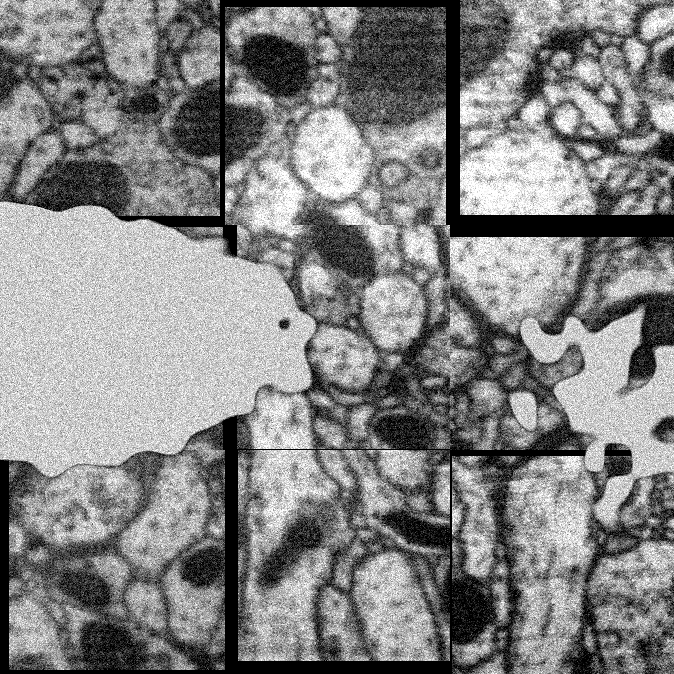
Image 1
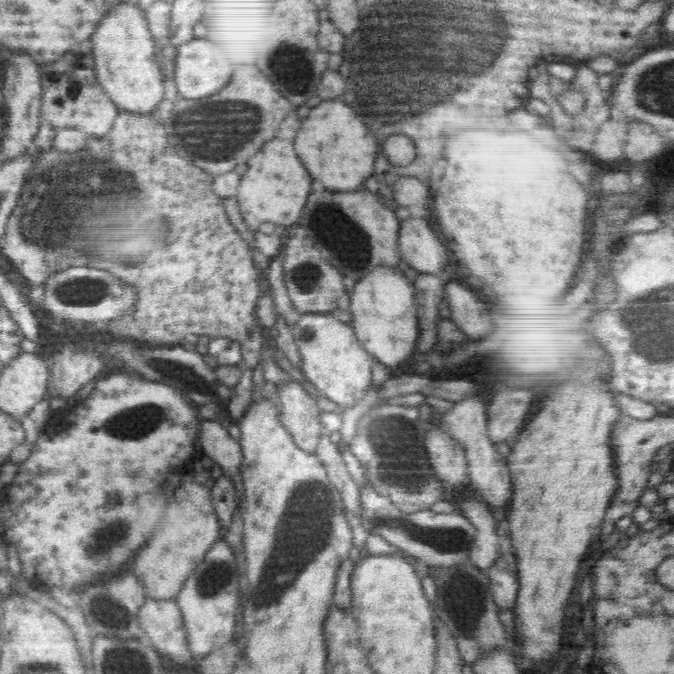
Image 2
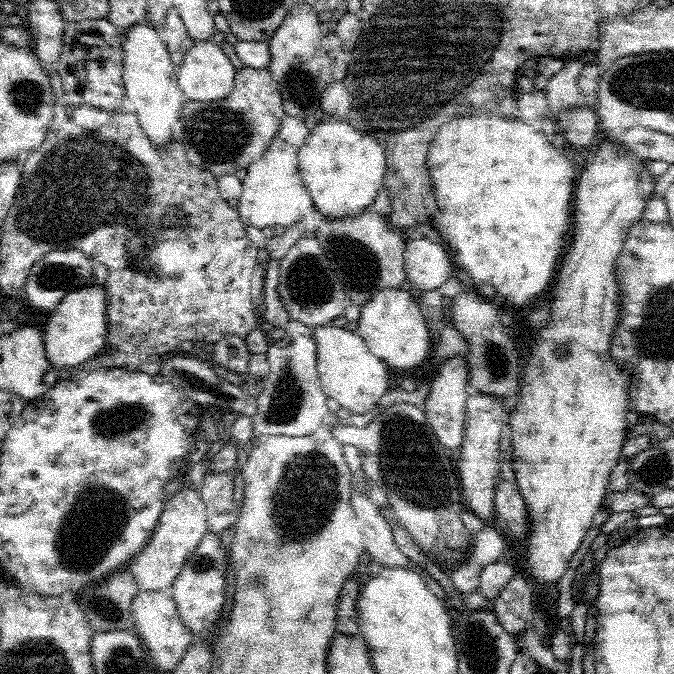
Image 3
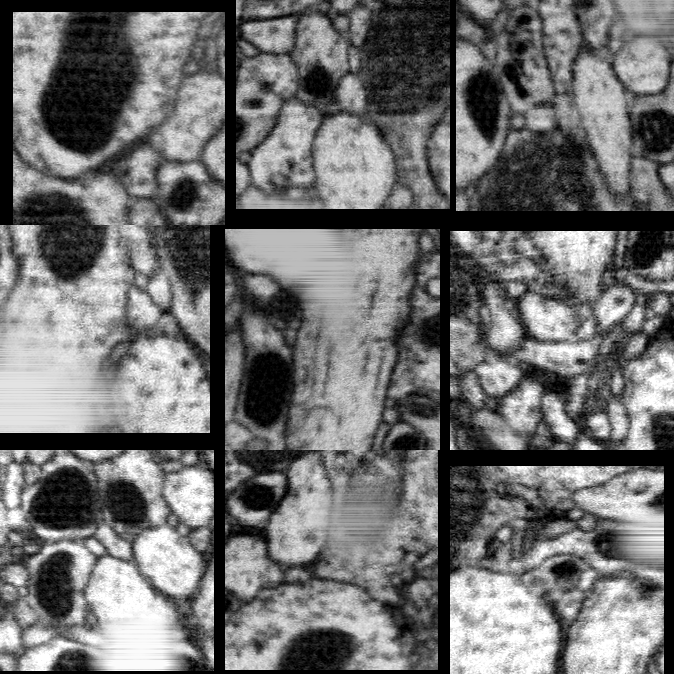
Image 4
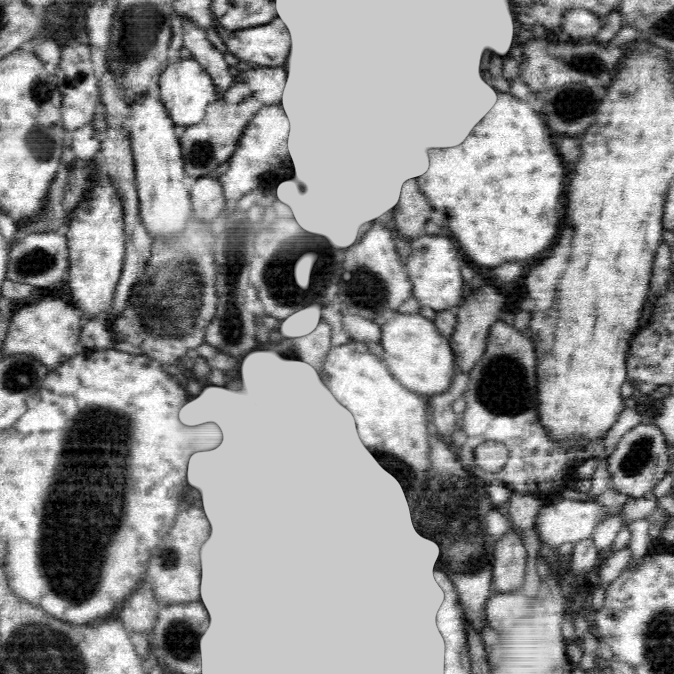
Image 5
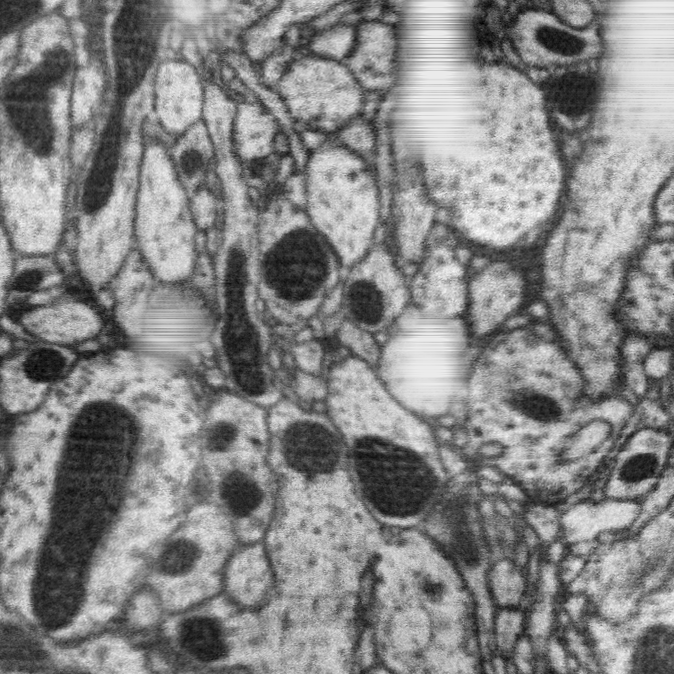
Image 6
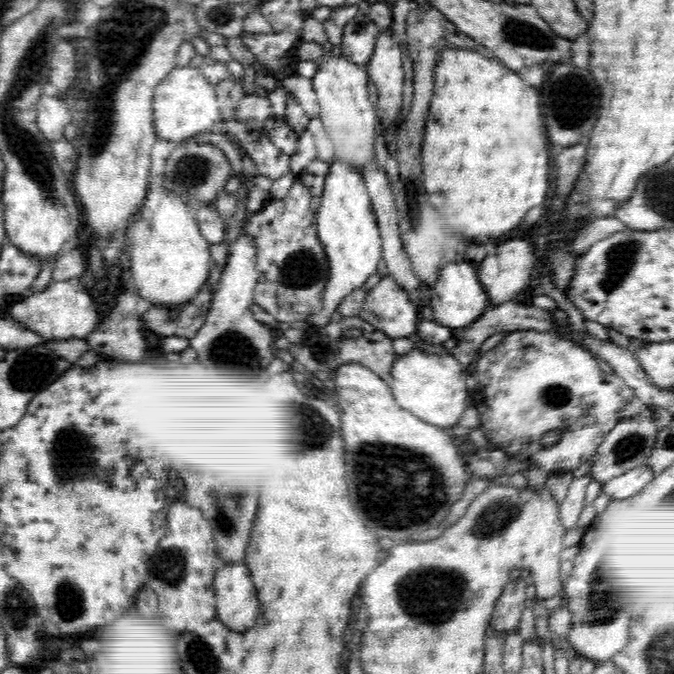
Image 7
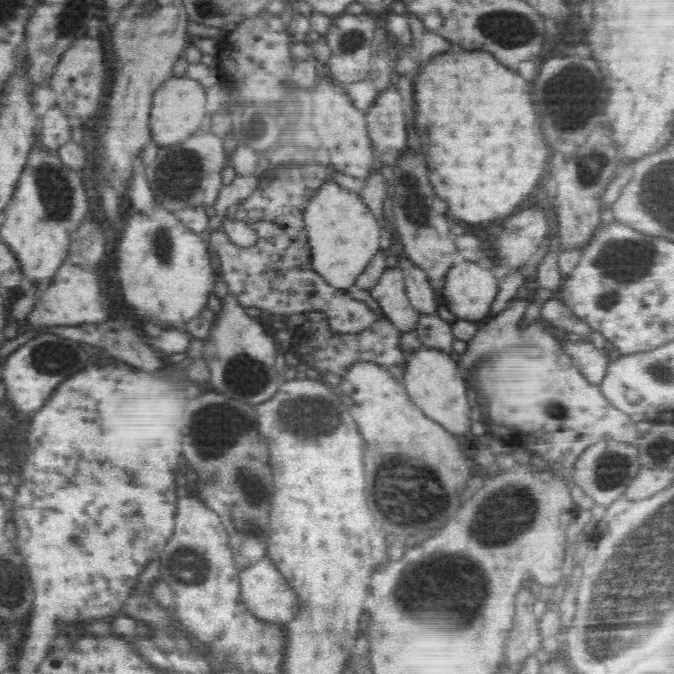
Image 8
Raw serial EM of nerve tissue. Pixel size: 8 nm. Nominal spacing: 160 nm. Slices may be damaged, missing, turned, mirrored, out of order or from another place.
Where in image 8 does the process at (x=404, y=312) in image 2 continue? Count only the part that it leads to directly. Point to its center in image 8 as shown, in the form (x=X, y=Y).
(x=435, y=383)

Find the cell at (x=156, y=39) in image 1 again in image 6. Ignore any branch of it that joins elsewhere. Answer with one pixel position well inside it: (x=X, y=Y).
(x=165, y=226)

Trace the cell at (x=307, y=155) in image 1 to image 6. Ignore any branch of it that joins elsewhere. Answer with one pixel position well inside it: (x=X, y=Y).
(x=341, y=199)

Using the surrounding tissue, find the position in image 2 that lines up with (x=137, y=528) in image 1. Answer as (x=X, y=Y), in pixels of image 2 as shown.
(x=141, y=540)

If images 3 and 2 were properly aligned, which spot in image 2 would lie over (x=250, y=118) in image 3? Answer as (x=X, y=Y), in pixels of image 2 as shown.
(x=246, y=112)

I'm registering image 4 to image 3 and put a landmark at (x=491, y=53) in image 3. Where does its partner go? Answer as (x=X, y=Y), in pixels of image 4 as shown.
(x=481, y=520)

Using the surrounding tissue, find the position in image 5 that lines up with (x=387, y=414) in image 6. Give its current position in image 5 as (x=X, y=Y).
(x=393, y=405)

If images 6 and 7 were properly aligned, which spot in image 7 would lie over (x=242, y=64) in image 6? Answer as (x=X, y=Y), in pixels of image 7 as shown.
(x=270, y=60)

